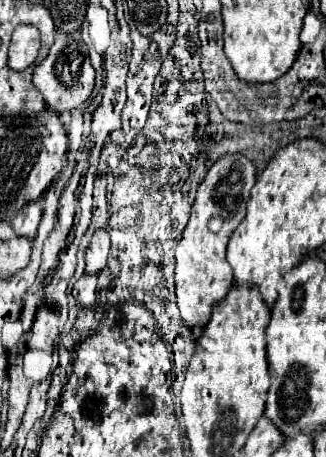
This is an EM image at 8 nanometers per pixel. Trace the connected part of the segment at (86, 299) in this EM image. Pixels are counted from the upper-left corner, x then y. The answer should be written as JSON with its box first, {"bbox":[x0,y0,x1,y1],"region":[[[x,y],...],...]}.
{"bbox":[73,274,97,306],"region":[[[83,274],[75,282],[73,296],[79,300],[81,306],[93,306],[95,304],[95,284],[97,284],[97,276],[93,276],[93,274]]]}

